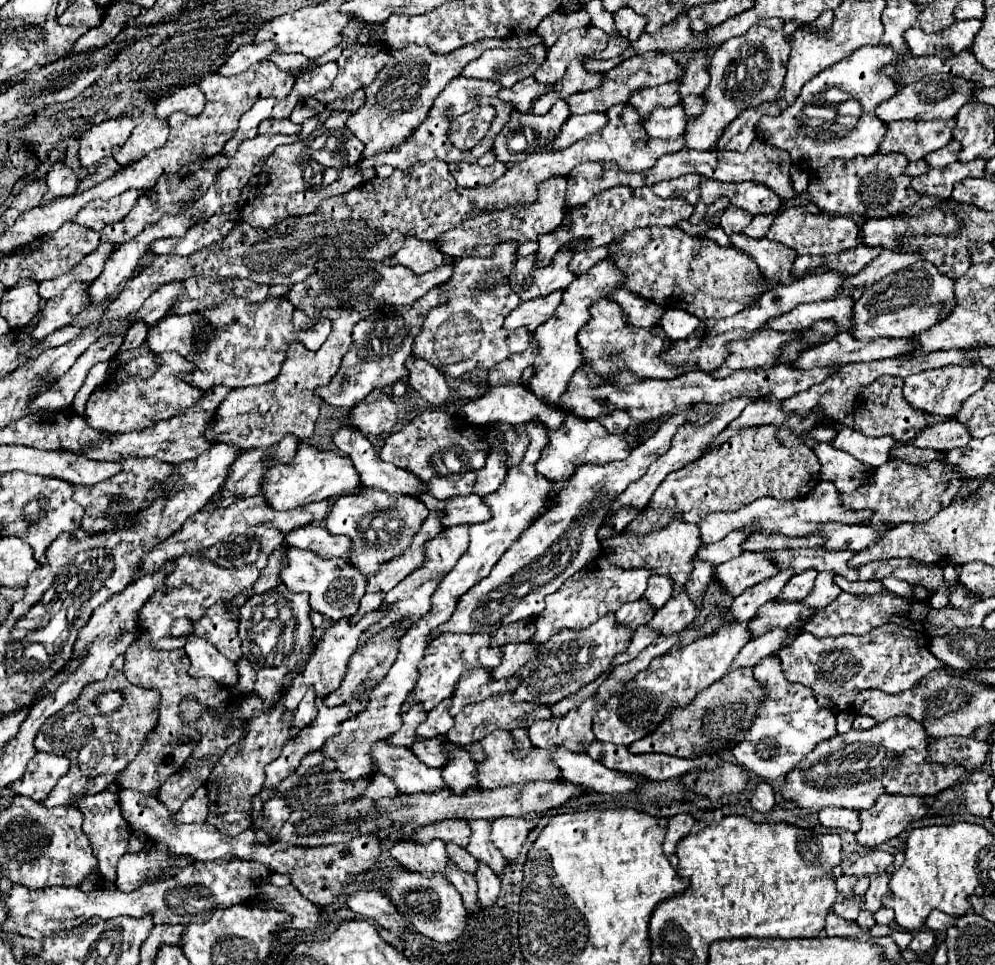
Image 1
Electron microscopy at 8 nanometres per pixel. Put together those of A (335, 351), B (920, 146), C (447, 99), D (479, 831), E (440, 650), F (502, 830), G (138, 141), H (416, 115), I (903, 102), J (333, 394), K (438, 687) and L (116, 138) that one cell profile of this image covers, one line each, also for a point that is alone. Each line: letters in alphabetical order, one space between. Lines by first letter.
A
B
C
D
E K
F
G
H
I
J
L

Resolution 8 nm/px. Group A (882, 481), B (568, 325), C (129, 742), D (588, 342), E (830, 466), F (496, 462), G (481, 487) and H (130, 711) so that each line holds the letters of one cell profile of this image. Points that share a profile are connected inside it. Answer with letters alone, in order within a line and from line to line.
A
B
C H
D
E
F G

